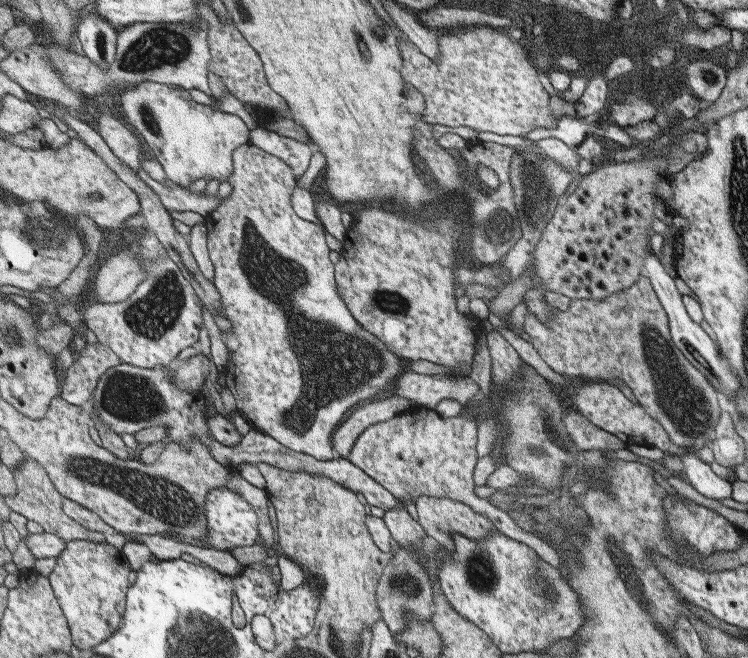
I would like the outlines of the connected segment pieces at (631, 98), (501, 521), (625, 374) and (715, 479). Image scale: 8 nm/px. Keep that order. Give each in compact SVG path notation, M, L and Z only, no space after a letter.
M636 91L626 93L624 103L610 105L609 117L620 127L634 126L638 122L652 121L656 116L656 108L650 106Z
M417 406L407 412L397 415L386 421L378 421L376 424L368 426L356 439L351 453L347 459L360 468L368 477L374 478L386 490L389 490L400 503L415 502L422 494L433 496L434 498L451 498L467 504L476 512L487 516L495 525L496 530L512 537L514 540L527 544L533 548L538 556L548 564L554 565L557 569L563 566L559 552L544 542L538 535L522 530L508 512L492 505L488 499L478 498L474 494L474 482L472 482L472 472L476 466L476 445L478 442L478 432L476 423L468 418L446 418L440 417L434 409Z
M642 276L624 292L618 292L603 300L573 299L568 311L551 314L549 322L544 324L539 316L528 311L525 318L524 332L530 335L533 348L542 360L556 373L569 377L589 377L610 382L621 379L626 383L645 412L656 419L669 434L677 449L701 449L707 442L716 438L716 424L720 420L721 408L718 392L708 383L706 374L700 374L680 352L670 338L670 318L662 310L662 302L651 280Z
M692 452L681 456L684 463L684 474L690 480L690 485L712 500L724 500L724 498L732 498L732 482L723 480L718 477L709 464L702 462Z

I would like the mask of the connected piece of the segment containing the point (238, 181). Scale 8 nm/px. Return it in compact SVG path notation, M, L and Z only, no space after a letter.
M252 143L240 146L234 152L234 174L227 180L233 187L231 194L222 200L222 204L206 218L208 224L208 232L210 232L210 250L212 260L217 266L217 277L215 283L221 290L226 318L232 322L234 328L229 333L222 333L222 340L228 348L230 358L226 378L228 378L228 388L232 390L237 400L237 408L241 415L250 422L252 428L264 432L277 438L282 444L304 454L308 454L321 461L338 459L339 454L334 454L332 448L333 436L332 432L336 430L336 426L340 424L340 420L344 418L344 414L348 412L348 408L356 406L360 400L372 398L376 394L380 394L380 386L382 390L386 390L390 384L396 384L396 378L400 375L400 358L394 356L392 352L386 350L383 342L378 340L376 336L364 330L351 312L346 308L342 294L338 289L336 264L330 261L330 248L328 248L327 240L324 240L324 230L322 226L316 226L313 222L308 222L297 213L293 203L294 191L298 188L297 174L294 168L288 164L283 158L274 156L262 150L260 146Z

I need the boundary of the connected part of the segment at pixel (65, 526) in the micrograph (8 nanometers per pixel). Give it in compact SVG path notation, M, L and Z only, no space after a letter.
M27 457L24 464L15 468L15 476L19 485L19 493L16 496L7 497L7 503L13 511L16 511L29 520L36 520L45 526L47 532L57 534L67 541L72 540L89 540L106 542L107 536L103 532L90 530L74 517L71 517L64 510L64 502L66 497L56 488L48 474L46 467L35 460L35 458Z

